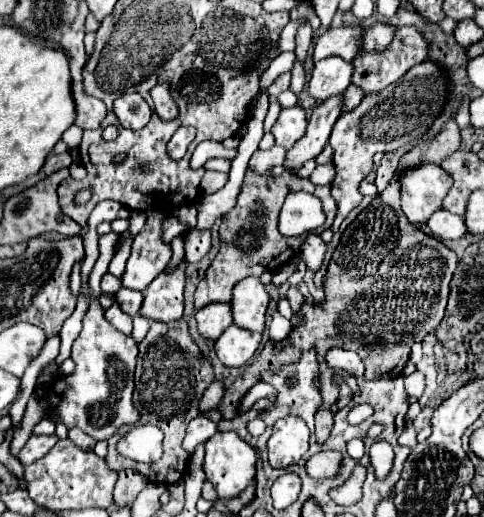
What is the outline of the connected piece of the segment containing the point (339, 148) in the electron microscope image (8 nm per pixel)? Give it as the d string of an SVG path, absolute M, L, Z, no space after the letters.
M426 60L412 70L408 70L398 82L390 84L378 94L366 96L358 108L344 112L330 134L330 146L334 150L336 178L332 180L332 196L338 204L338 214L332 230L338 232L342 220L362 202L360 182L368 178L374 168L374 154L386 154L402 148L404 144L414 144L418 138L430 130L432 122L440 116L450 96L450 80L446 70L436 60Z

